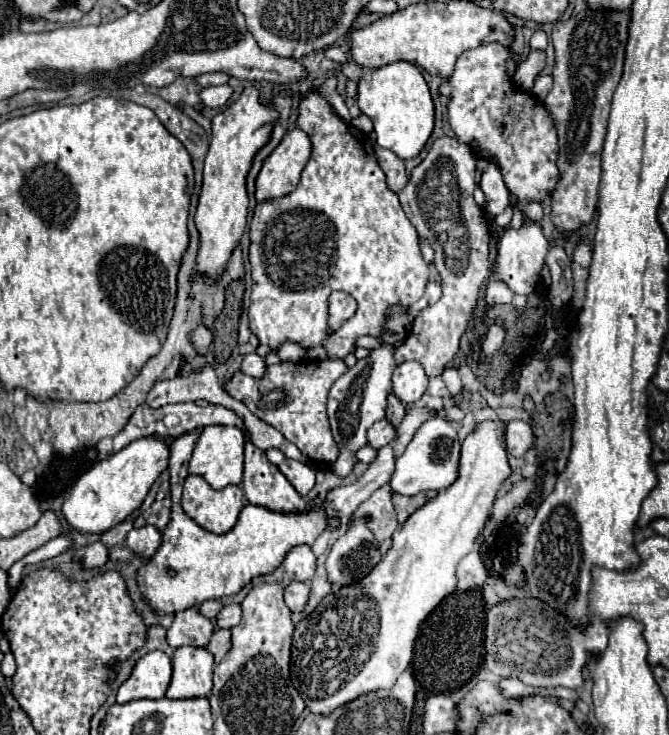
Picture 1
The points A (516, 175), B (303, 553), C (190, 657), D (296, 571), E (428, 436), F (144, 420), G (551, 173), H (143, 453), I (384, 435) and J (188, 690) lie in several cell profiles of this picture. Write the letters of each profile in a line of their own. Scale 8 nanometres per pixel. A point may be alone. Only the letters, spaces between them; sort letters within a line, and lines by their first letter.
A G
B D
C J
E
F
H
I

